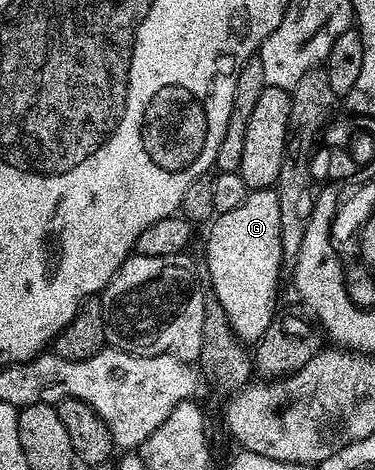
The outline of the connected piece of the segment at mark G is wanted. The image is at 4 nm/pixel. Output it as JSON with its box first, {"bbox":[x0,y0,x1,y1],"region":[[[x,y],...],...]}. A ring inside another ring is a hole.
{"bbox":[205,189,283,344],"region":[[[276,189],[248,191],[235,208],[217,214],[209,228],[205,266],[213,285],[211,294],[223,306],[231,328],[241,342],[256,344],[278,313],[277,285],[281,282],[283,259]]]}

